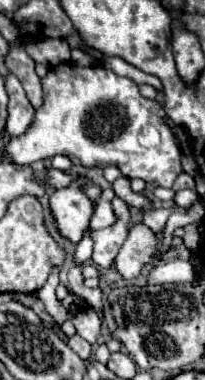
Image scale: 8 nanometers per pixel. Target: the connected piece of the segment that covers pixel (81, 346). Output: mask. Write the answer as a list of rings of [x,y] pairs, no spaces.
[[[73,335],[73,337],[67,341],[67,345],[69,345],[81,359],[89,359],[89,357],[91,357],[91,345],[89,345],[85,339],[81,339],[79,335]]]

